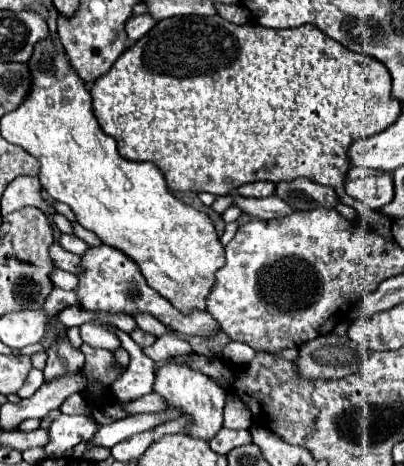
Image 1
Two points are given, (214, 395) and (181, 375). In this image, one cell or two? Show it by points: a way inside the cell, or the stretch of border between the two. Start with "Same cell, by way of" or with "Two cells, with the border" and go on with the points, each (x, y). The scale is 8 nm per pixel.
Same cell, by way of (213, 392), (181, 391)

